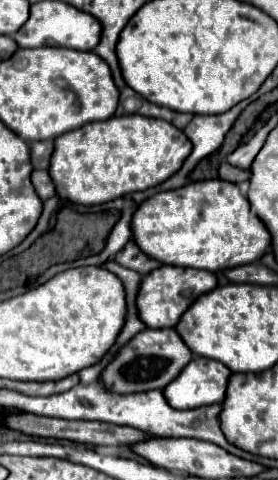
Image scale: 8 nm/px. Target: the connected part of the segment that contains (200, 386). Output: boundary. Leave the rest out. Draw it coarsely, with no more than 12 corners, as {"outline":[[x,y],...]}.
{"outline":[[198,357],[164,387],[174,409],[224,399],[230,369]]}

